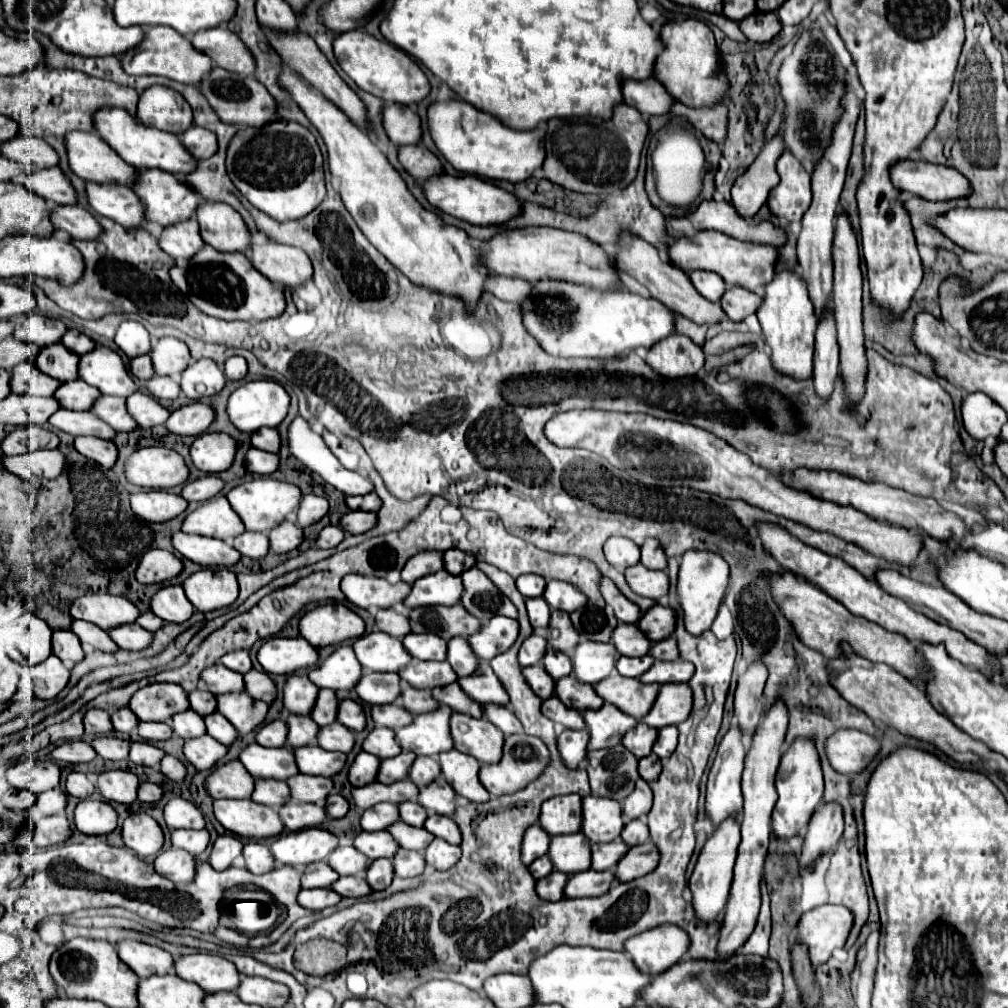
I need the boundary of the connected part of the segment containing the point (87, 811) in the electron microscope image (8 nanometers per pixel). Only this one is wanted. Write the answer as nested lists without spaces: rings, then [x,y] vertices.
[[[83,799],[75,807],[75,827],[85,835],[107,835],[117,827],[117,811],[95,799]]]

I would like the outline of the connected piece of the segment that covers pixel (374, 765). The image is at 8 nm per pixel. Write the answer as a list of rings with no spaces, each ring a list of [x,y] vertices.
[[[361,751],[361,753],[357,755],[357,759],[355,759],[355,763],[351,765],[349,781],[351,781],[355,787],[363,787],[363,785],[367,785],[367,783],[373,783],[373,781],[377,779],[379,765],[381,765],[381,759],[379,759],[379,757]]]

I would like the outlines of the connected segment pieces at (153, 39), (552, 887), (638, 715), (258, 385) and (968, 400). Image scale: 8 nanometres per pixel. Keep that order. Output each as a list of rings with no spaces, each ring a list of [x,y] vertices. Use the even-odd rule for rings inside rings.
[[[145,27],[145,39],[121,57],[123,69],[129,75],[163,75],[185,85],[197,85],[213,69],[207,53],[197,51],[193,43],[171,27]]]
[[[553,871],[551,875],[547,875],[545,879],[539,879],[537,881],[537,893],[541,899],[545,901],[559,901],[563,899],[563,889],[569,881],[569,875],[567,873],[561,873],[561,871]]]
[[[615,671],[607,679],[599,681],[595,685],[595,691],[607,703],[613,703],[623,713],[641,721],[643,715],[647,715],[647,711],[651,711],[651,707],[657,699],[659,687],[661,687],[659,683],[645,685],[639,679],[629,679]]]
[[[271,379],[251,381],[231,393],[227,413],[231,423],[245,431],[255,433],[261,427],[277,427],[289,411],[287,391]]]
[[[973,393],[965,397],[961,413],[963,425],[973,439],[999,437],[1001,427],[1007,423],[1007,413],[983,393]]]

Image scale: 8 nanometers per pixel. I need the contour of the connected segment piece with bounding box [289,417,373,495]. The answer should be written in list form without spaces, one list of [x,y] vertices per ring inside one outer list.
[[[297,417],[297,419],[291,423],[291,427],[289,427],[289,449],[291,449],[291,455],[295,455],[295,457],[301,461],[301,465],[305,465],[305,467],[311,469],[313,473],[321,475],[329,485],[337,487],[343,495],[367,495],[367,493],[373,491],[373,483],[371,483],[369,479],[361,477],[359,473],[345,469],[345,467],[339,463],[339,459],[331,453],[331,449],[325,445],[323,437],[317,435],[315,431],[311,431],[309,423],[307,423],[303,417]]]

